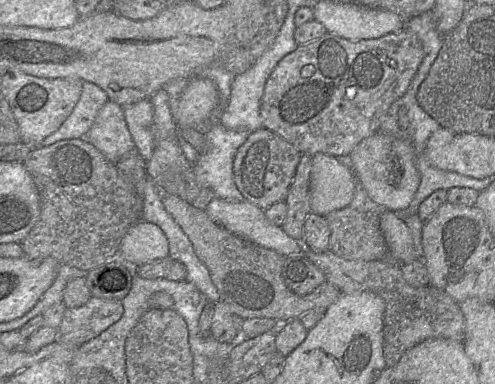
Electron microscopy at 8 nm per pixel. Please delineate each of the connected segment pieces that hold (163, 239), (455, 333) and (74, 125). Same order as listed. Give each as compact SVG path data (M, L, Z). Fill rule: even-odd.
M139 220L124 235L118 257L138 267L168 256L169 242L162 229Z
M306 249L305 256L325 274L327 282L343 294L369 291L385 301L383 337L387 367L395 366L407 350L427 339L445 338L464 343L465 321L459 303L431 285L410 286L403 277L400 262L393 259L349 260L331 250L317 252Z
M83 81L82 94L72 113L57 131L40 143L39 147L47 147L61 140L84 138L108 100L107 93L99 86Z

